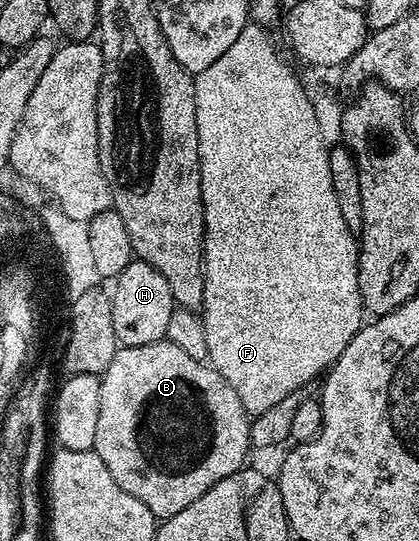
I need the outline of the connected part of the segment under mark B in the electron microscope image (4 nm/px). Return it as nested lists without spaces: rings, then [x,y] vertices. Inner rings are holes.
[[[167,340],[123,346],[100,377],[100,417],[96,420],[93,450],[104,460],[108,472],[112,472],[112,480],[128,496],[136,496],[140,504],[145,504],[155,519],[165,520],[176,516],[176,512],[184,512],[208,488],[247,465],[246,457],[252,453],[251,415],[247,414],[236,388],[205,361],[192,359],[184,349]]]

